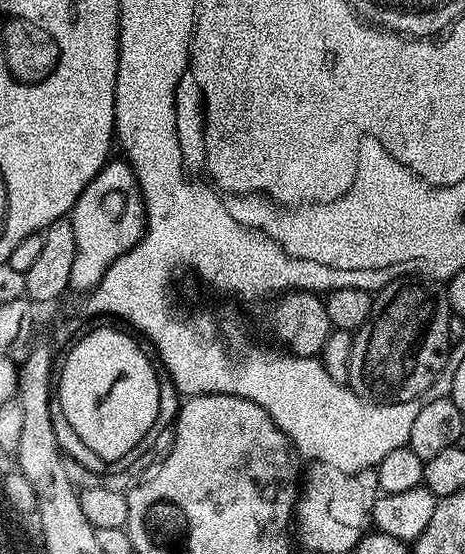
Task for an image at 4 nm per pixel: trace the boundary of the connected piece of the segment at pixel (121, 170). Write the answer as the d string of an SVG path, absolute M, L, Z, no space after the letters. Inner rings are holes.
M106 161L73 205L71 220L75 227L75 264L71 266L69 287L84 295L101 282L107 267L138 245L145 234L145 200L128 161Z

